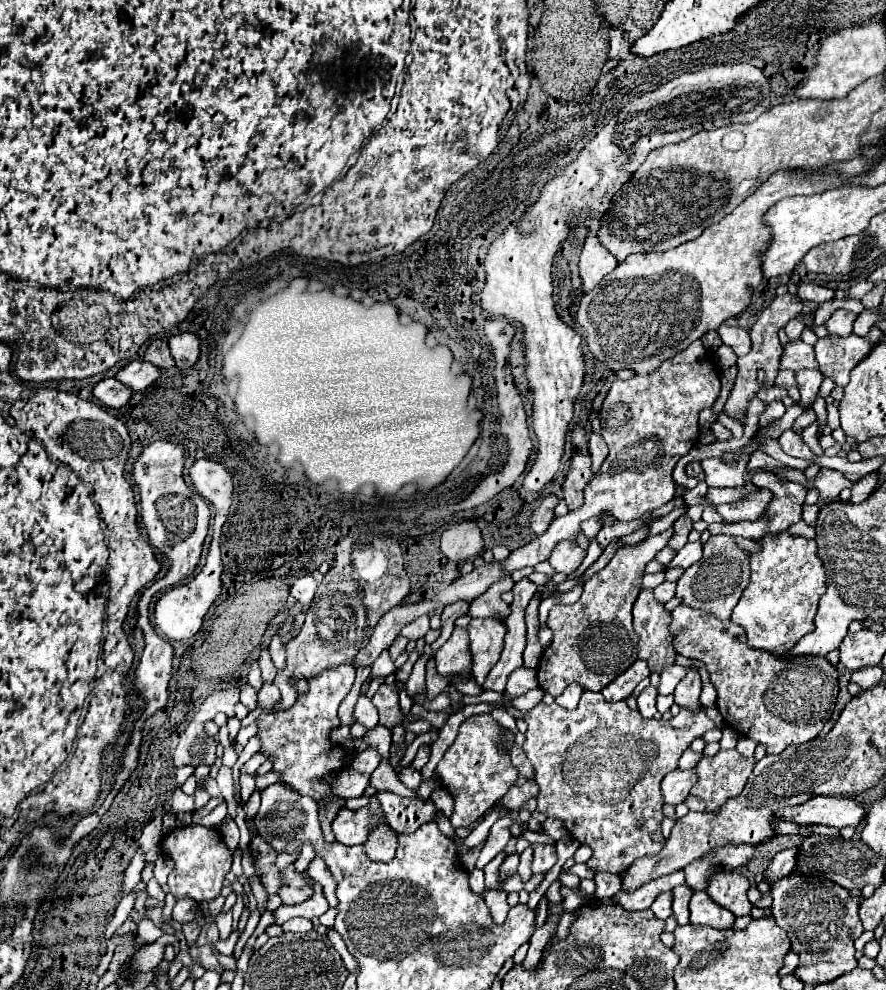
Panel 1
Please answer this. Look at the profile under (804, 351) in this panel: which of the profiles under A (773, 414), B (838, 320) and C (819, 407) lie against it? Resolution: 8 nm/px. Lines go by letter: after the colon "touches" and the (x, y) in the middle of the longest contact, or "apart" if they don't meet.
A: apart
B: apart
C: apart

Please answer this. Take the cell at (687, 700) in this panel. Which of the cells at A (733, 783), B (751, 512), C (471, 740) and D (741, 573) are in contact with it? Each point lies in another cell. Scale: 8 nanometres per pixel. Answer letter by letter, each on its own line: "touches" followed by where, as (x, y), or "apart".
A: apart
B: apart
C: apart
D: apart

